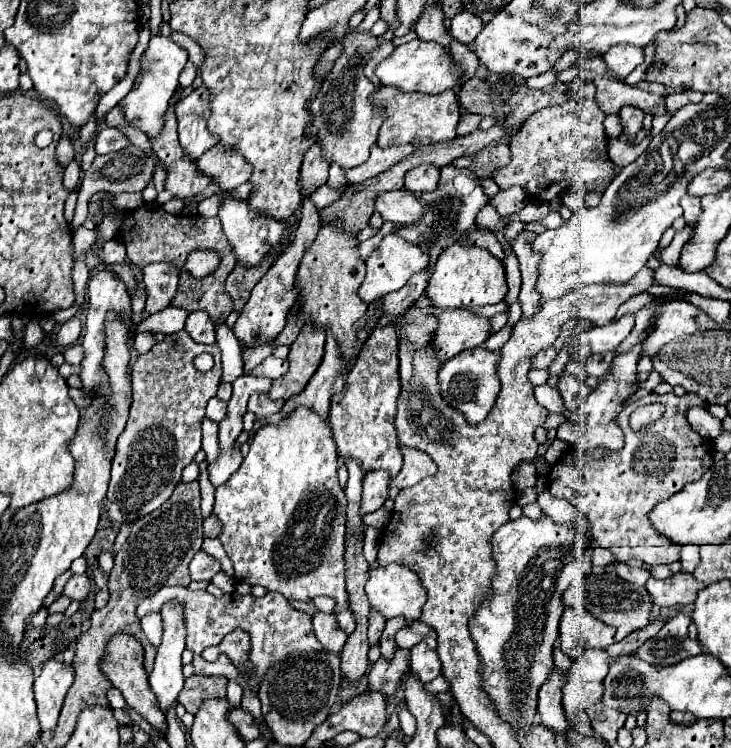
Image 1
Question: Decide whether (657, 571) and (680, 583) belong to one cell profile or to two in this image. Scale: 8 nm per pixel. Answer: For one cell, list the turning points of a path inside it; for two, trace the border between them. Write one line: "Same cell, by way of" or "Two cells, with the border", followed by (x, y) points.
Two cells, with the border (651, 577), (657, 579), (664, 579), (673, 576), (678, 572), (681, 572)

